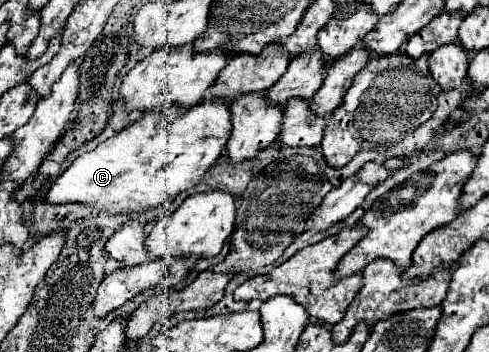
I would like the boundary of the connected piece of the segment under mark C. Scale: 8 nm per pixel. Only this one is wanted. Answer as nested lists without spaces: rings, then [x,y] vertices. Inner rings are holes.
[[[207,100],[185,114],[179,114],[177,108],[169,108],[165,114],[151,110],[143,114],[141,120],[133,122],[129,128],[121,130],[113,138],[101,142],[95,150],[81,154],[49,188],[43,196],[47,204],[87,204],[99,212],[107,214],[141,214],[159,206],[169,206],[179,192],[197,186],[205,172],[217,162],[223,154],[227,136],[231,134],[231,120],[229,108],[223,100]]]

